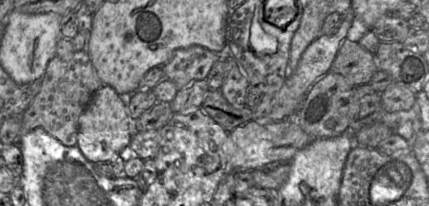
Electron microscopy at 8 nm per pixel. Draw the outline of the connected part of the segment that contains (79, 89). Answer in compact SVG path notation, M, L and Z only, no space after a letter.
M86 50L76 51L70 59L55 56L47 65L39 92L21 114L22 131L41 127L65 146L75 146L80 116L102 85Z

